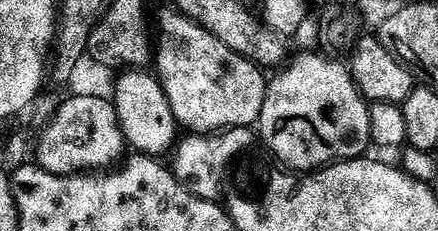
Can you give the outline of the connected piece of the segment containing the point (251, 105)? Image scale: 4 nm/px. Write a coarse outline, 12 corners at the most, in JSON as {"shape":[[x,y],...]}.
{"shape":[[191,23],[159,55],[180,127],[254,127],[268,79]]}

